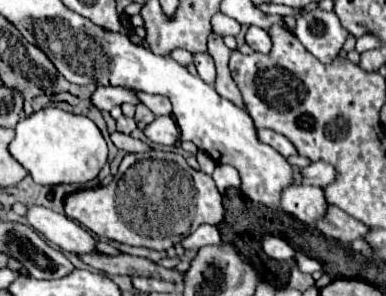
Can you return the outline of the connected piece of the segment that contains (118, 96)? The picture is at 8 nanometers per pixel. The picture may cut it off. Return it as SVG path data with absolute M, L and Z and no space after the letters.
M98 86L94 92L92 92L92 96L90 96L90 102L92 102L92 106L96 106L98 110L110 110L110 108L114 108L114 106L118 106L118 104L122 104L122 102L130 102L130 104L138 104L138 98L136 98L136 94L132 92L132 90L128 90L128 88L120 88L120 86L116 86L116 88L112 88L112 86Z

